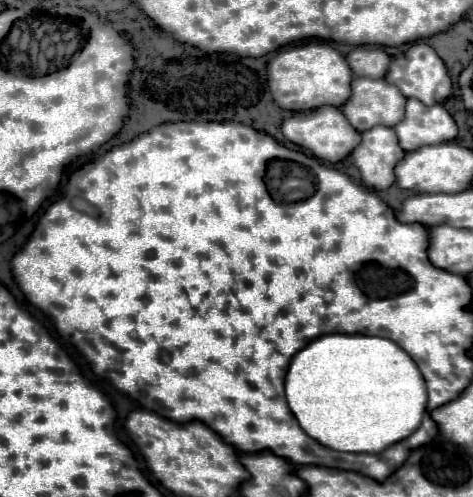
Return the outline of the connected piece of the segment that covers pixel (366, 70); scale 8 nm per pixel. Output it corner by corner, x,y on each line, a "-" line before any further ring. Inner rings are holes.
355,47
347,53
347,63
357,77
371,77
381,79
385,75
385,67
389,65
389,55
381,49
369,49
369,47

